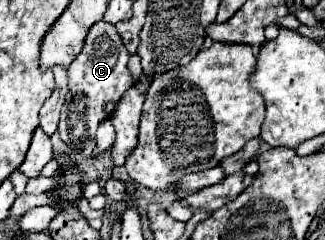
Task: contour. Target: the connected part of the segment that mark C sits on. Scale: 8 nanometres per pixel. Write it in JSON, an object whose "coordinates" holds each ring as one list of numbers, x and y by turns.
{"coordinates":[[100,20,88,32,88,40,84,44,84,52,70,64,70,98,66,100,60,116,60,138,68,144,72,152,82,154,82,158,92,158,96,150,96,128,102,120,110,118,122,94,132,86,128,64,128,50,120,44,120,36,116,36,114,24]]}

